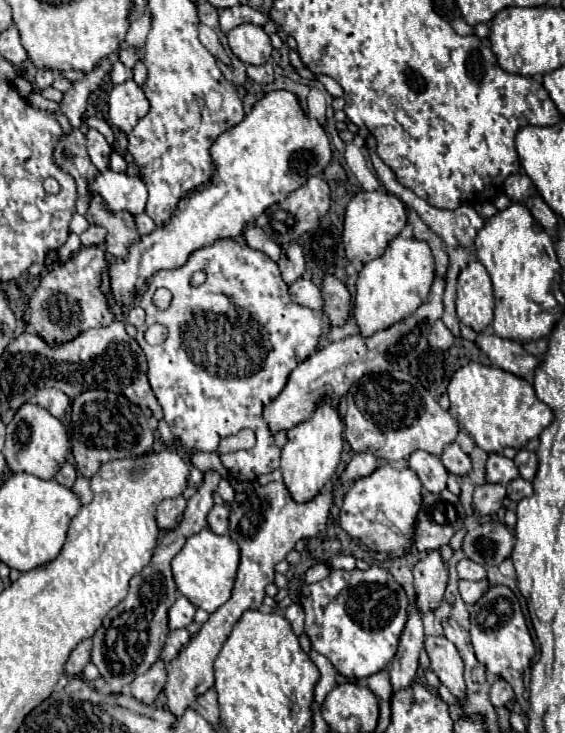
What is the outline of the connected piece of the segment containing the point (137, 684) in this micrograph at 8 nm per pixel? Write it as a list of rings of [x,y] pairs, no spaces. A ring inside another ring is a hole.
[[[157,660],[155,666],[151,666],[151,670],[147,670],[147,674],[141,674],[135,678],[135,682],[131,682],[129,694],[149,706],[159,696],[163,682],[165,682],[165,664],[161,660]]]

